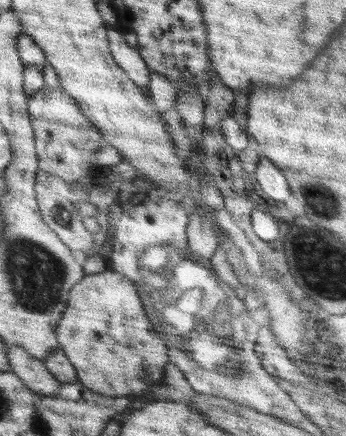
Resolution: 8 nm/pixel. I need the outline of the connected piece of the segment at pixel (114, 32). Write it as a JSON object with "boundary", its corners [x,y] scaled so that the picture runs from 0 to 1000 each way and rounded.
{"boundary":[[[309,60],[309,89],[329,142],[361,163],[396,200],[419,206],[431,197],[434,161],[402,119],[361,96],[355,73],[341,60]]]}

